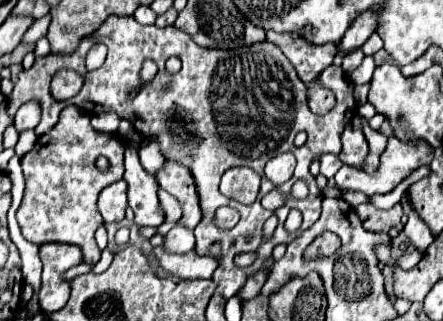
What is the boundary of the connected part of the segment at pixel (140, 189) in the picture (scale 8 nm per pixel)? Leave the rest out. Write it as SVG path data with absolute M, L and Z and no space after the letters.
M139 146L125 150L125 182L129 184L129 206L135 212L137 226L161 226L165 212L157 198L157 182L139 162Z

